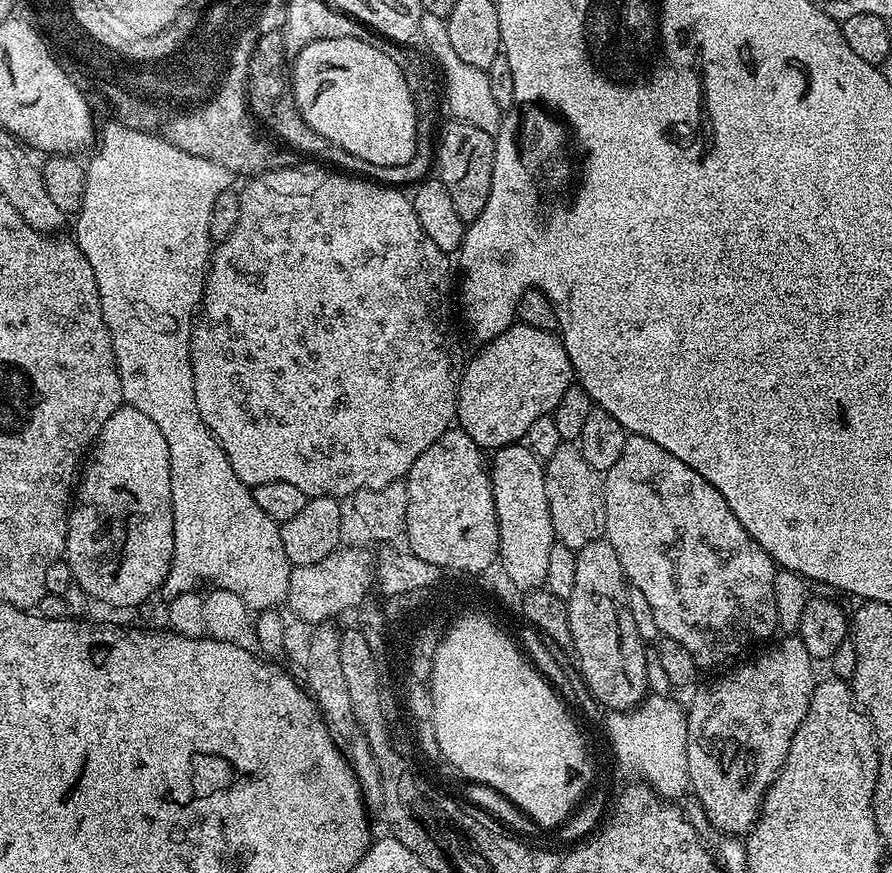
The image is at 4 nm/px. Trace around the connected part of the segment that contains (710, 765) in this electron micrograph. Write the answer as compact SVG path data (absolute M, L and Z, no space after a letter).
M788 634L783 638L785 640L777 648L762 653L749 664L738 665L729 676L724 676L705 688L697 687L691 693L692 701L687 701L686 704L691 795L696 795L696 800L704 807L709 822L718 831L729 832L732 836L743 837L751 832L752 825L760 814L760 804L774 778L783 768L790 742L802 718L806 718L810 706L814 687L813 658L800 641L799 635Z

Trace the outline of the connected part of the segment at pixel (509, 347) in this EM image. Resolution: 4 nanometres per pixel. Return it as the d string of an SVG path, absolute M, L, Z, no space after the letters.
M514 322L479 351L465 363L460 376L460 394L456 397L458 426L474 438L481 450L521 443L530 422L550 416L558 406L558 398L573 387L574 373L564 342L556 332Z

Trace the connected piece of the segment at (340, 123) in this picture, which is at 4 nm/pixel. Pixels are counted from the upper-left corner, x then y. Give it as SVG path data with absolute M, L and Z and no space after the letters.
M330 38L310 42L301 52L295 53L290 64L292 100L301 118L318 133L321 141L333 144L379 170L402 166L410 162L416 149L416 103L404 76L404 69L380 46L358 42L358 38Z

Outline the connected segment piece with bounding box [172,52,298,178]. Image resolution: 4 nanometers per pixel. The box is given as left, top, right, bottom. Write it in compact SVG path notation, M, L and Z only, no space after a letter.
M236 52L236 60L232 60L232 72L228 72L228 80L224 80L220 96L216 96L216 100L212 100L208 108L200 108L200 112L192 112L192 116L180 116L180 120L172 124L172 142L176 140L174 146L184 144L182 150L186 150L186 154L215 160L218 166L226 166L226 170L230 170L237 177L251 178L275 168L293 167L297 163L297 153L283 147L276 148L277 141L272 138L267 140L263 136L265 133L258 127L249 111L247 83L244 52Z

